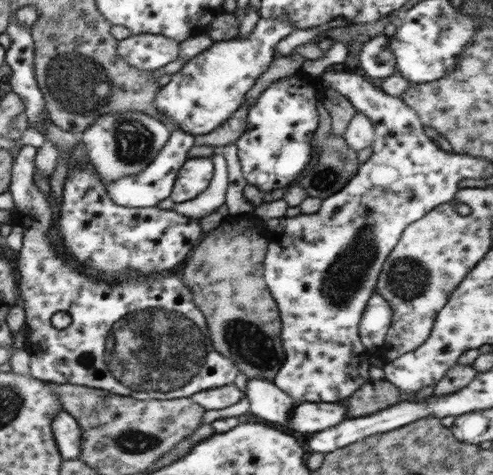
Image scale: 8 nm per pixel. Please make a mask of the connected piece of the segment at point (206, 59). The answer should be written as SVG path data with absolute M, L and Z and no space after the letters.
M260 18L246 37L214 42L186 61L179 72L171 75L170 83L159 88L155 96L156 110L164 116L162 120L168 122L166 126L176 126L197 138L224 124L242 105L244 96L252 93L256 80L274 61L277 43L295 29L298 26L287 19Z

